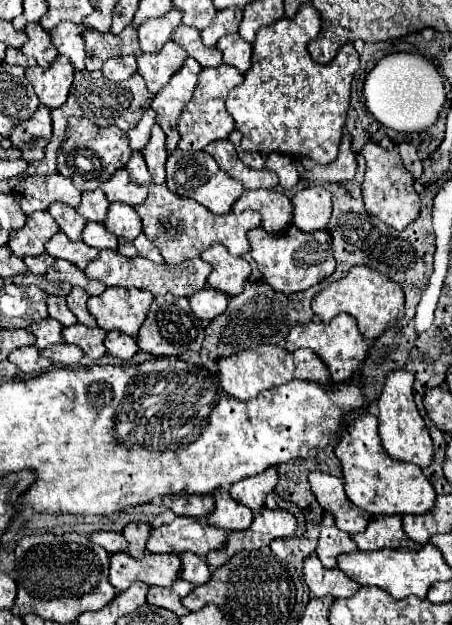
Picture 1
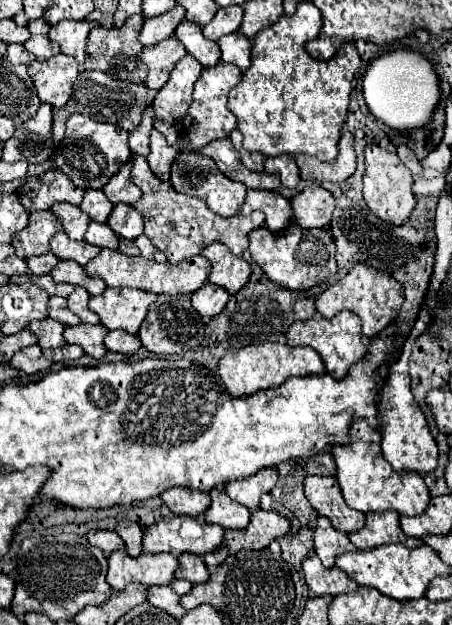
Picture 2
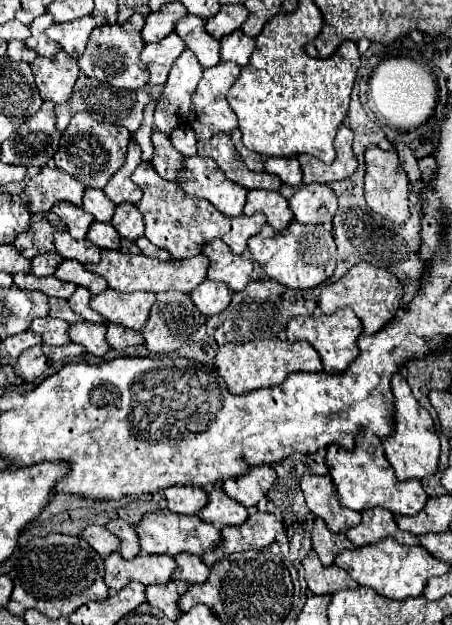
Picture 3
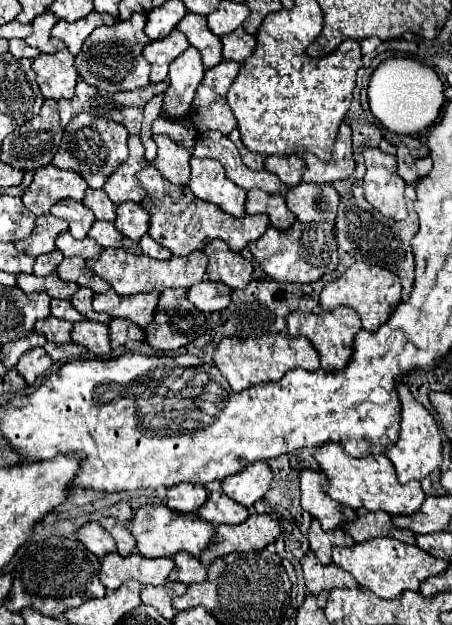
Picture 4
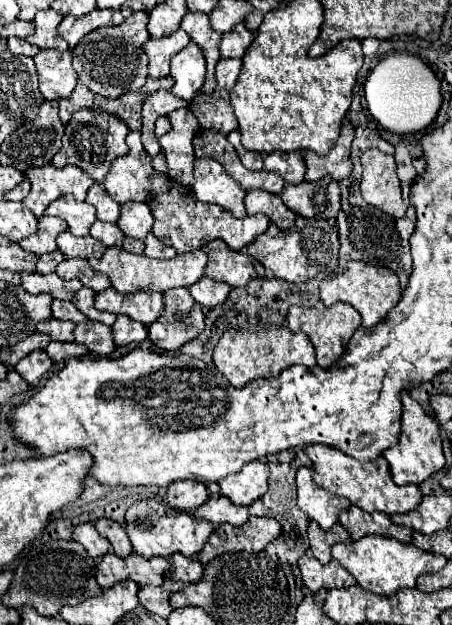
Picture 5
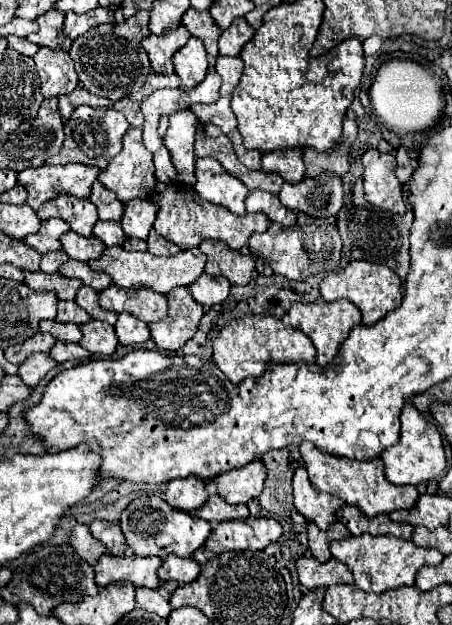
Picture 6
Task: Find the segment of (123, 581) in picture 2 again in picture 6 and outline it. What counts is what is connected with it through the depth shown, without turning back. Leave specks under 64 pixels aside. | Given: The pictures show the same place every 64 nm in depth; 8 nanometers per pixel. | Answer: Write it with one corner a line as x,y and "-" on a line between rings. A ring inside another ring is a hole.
104,554
94,566
94,578
98,586
108,586
112,582
132,582
134,586
158,588
160,580
156,576
162,560
158,556
138,558
138,556
110,556

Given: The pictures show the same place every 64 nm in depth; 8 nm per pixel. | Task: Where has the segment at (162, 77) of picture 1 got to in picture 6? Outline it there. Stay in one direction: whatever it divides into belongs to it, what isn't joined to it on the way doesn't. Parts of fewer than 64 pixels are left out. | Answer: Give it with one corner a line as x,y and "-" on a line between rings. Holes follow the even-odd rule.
182,24
174,32
166,32
162,36
156,36
156,34
146,36
142,40
142,46
150,56
152,70
156,74
172,74
174,72
172,56
188,42
188,38
190,38
190,32

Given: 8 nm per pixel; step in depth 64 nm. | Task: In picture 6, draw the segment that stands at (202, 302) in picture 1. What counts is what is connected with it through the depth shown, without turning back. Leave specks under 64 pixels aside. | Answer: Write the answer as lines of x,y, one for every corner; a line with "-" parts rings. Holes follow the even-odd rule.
202,274
198,280
194,280
188,286
192,298
202,304
202,306
214,306
220,304
228,298
230,292
230,282
226,278
212,278
208,274

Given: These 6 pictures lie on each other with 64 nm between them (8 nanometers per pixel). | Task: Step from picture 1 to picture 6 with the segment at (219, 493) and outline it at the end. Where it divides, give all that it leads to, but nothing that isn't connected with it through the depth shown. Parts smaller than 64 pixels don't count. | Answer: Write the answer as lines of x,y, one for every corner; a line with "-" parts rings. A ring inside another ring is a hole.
210,496
208,502
196,510
196,516
202,520
216,520
216,522
224,522
224,520
244,520
248,516
248,508
246,504
236,504
230,506
226,504
220,496

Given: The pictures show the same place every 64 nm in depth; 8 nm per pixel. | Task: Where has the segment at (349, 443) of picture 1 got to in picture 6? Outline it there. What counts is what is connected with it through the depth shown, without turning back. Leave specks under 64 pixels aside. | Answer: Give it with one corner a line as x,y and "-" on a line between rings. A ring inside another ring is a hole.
302,442
298,450
300,450
300,456
304,460
304,466
308,470
308,476
314,488
318,488
320,492
340,496
342,500
346,500
346,504
360,508
366,516
390,514
392,510
412,508
412,504
416,504
418,500
416,486
394,486
386,480
384,464
380,458
372,458
368,462
338,458
338,456
320,452
314,444
308,444
308,442

